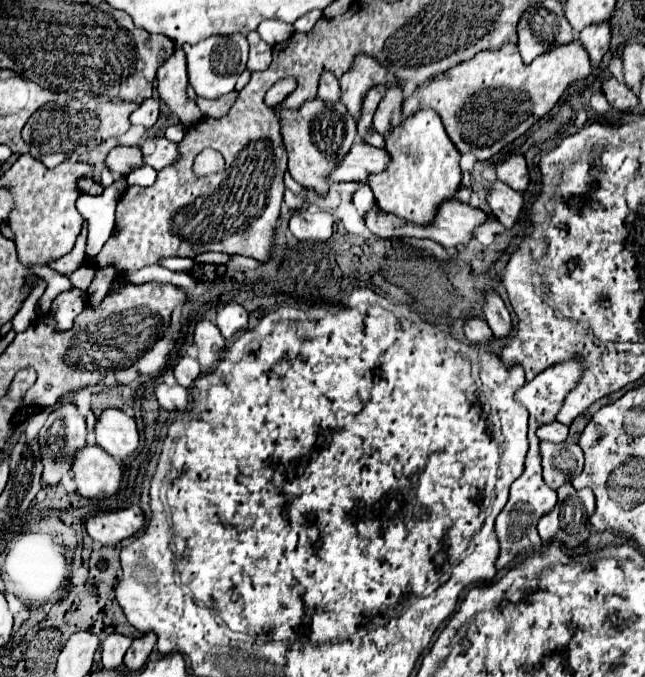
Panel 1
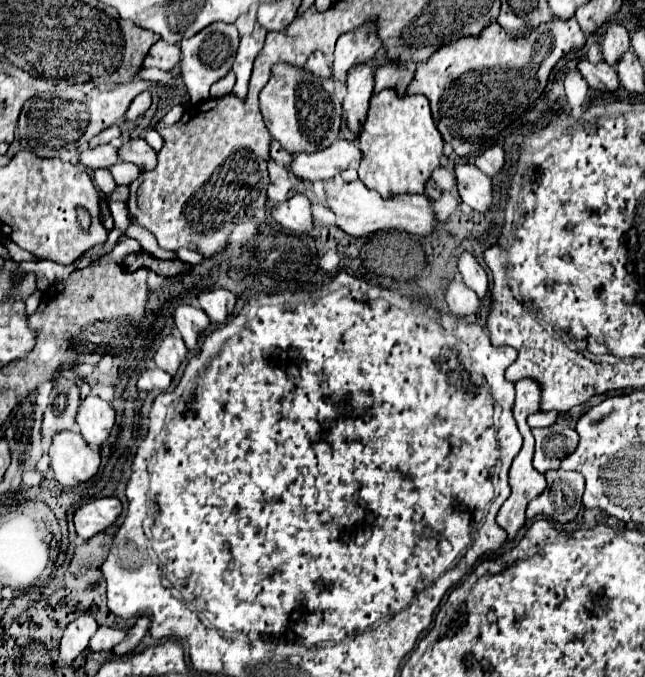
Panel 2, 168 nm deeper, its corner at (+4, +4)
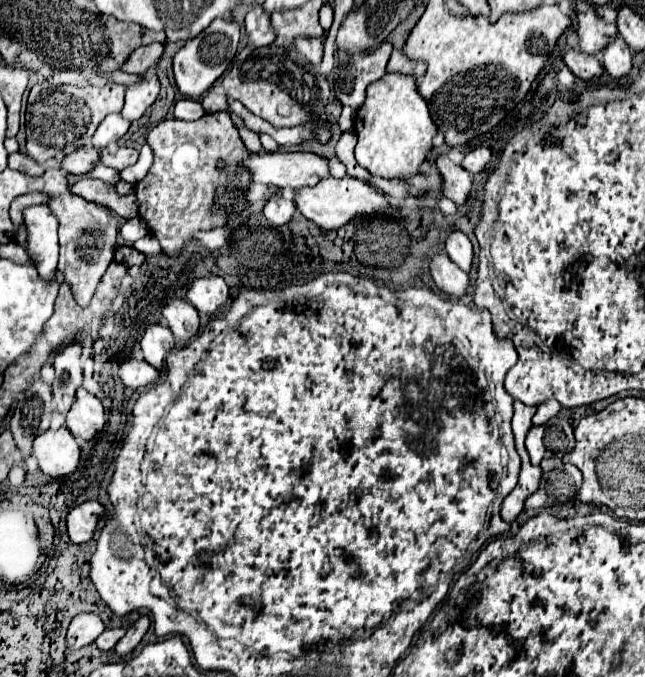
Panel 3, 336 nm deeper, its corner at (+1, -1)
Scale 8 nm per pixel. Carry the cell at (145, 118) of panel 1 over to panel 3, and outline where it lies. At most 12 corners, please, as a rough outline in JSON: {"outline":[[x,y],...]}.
{"outline":[[156,73],[126,87],[122,117],[140,119],[156,101]]}

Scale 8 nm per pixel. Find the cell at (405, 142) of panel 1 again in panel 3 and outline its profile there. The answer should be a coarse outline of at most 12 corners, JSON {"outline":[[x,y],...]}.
{"outline":[[386,73],[356,113],[356,161],[418,173],[436,125],[416,77]]}

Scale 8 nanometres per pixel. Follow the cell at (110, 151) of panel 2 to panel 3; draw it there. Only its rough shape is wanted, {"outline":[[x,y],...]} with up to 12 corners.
{"outline":[[84,145],[62,159],[62,169],[86,175],[98,161],[98,151]]}

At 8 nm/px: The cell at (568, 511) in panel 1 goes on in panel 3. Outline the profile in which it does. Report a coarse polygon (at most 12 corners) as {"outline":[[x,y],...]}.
{"outline":[[542,459],[540,487],[526,509],[578,513],[578,467]]}

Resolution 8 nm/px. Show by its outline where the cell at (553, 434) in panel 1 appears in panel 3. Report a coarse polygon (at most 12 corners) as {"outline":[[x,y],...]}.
{"outline":[[556,399],[538,405],[532,421],[544,425],[556,417],[560,403]]}

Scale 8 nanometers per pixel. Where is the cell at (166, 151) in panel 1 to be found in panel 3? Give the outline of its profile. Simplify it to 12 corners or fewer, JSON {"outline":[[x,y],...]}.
{"outline":[[100,149],[100,163],[116,171],[134,165],[138,151]]}

